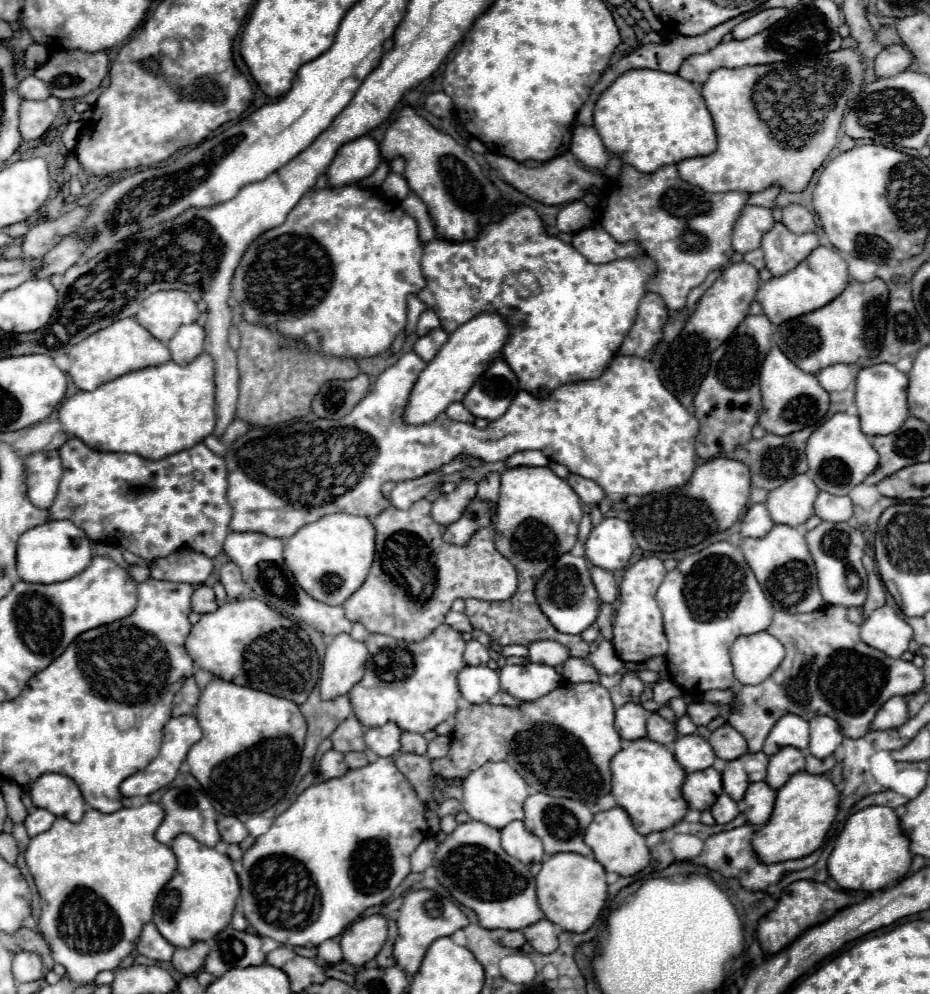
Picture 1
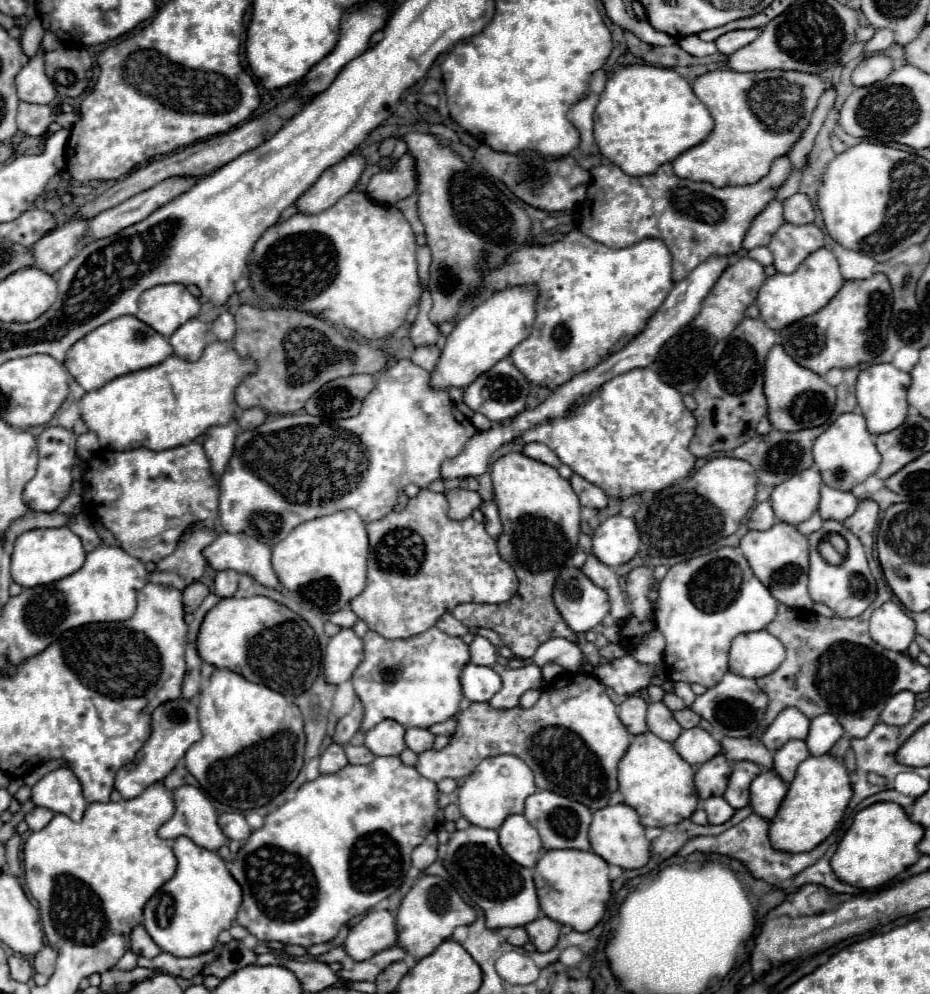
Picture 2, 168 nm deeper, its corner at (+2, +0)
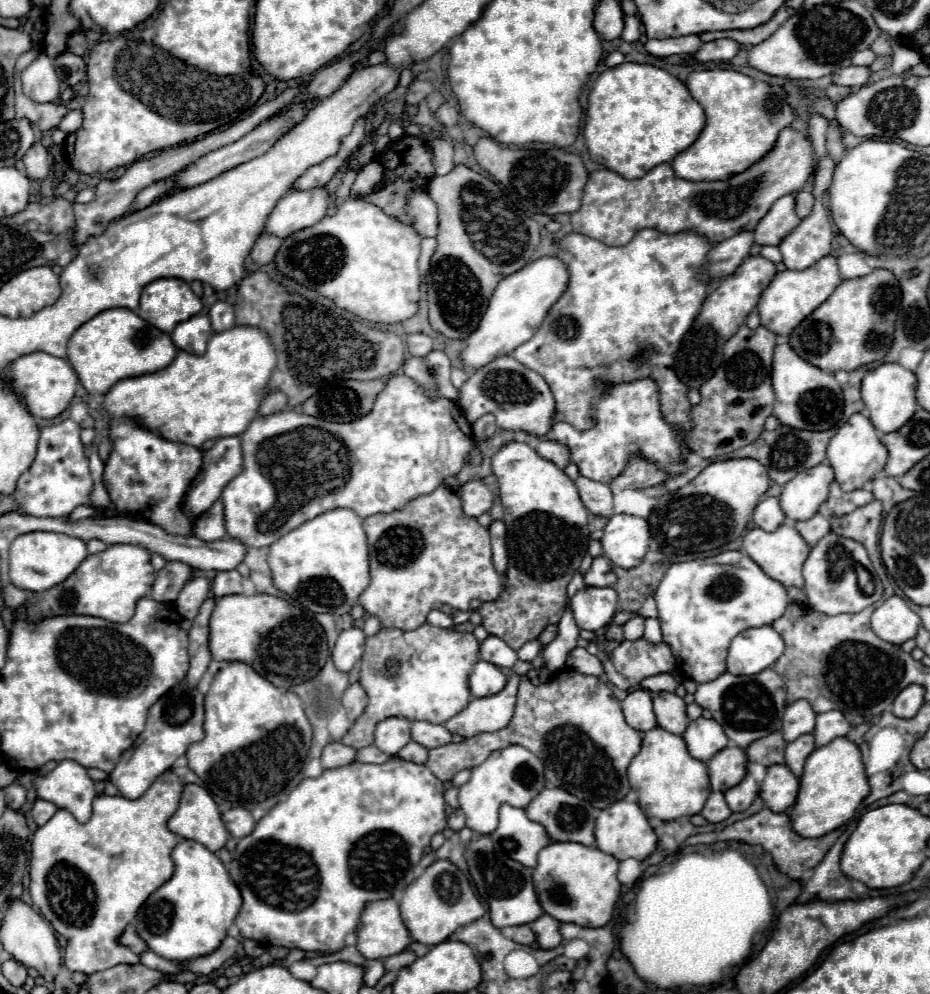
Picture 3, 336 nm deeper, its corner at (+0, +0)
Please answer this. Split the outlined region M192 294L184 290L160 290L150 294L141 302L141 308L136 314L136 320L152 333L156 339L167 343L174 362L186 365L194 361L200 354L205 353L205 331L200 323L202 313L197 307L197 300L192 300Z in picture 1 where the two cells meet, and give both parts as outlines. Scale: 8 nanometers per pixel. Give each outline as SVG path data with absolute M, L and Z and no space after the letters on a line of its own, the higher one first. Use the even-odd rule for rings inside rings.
M160 290L141 302L136 320L156 339L167 343L180 326L200 322L197 300L184 290Z
M200 322L190 323L178 328L174 337L167 342L174 362L186 365L205 353L205 331Z

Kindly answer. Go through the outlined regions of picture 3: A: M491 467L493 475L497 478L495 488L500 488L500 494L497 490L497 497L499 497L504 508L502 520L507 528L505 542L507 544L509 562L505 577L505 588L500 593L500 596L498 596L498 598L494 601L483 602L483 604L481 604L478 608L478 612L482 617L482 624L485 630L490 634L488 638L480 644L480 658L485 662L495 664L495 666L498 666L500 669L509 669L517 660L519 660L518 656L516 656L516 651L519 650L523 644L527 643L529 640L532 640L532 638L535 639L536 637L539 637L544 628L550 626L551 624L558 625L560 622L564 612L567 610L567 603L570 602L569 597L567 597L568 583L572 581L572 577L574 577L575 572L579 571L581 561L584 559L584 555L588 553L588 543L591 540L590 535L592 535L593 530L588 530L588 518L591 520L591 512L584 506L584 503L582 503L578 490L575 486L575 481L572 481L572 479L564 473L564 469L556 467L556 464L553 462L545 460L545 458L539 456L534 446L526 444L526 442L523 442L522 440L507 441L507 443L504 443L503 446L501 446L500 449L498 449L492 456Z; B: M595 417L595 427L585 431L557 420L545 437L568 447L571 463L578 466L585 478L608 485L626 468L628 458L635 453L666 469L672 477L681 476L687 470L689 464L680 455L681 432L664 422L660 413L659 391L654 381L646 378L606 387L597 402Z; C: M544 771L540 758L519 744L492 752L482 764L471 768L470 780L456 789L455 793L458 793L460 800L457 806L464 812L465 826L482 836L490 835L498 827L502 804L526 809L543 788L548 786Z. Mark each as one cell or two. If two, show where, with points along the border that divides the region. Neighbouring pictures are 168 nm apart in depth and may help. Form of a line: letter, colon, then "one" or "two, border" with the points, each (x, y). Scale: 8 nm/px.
A: two, border (490, 635), (496, 635), (503, 639), (515, 651)
B: one
C: one

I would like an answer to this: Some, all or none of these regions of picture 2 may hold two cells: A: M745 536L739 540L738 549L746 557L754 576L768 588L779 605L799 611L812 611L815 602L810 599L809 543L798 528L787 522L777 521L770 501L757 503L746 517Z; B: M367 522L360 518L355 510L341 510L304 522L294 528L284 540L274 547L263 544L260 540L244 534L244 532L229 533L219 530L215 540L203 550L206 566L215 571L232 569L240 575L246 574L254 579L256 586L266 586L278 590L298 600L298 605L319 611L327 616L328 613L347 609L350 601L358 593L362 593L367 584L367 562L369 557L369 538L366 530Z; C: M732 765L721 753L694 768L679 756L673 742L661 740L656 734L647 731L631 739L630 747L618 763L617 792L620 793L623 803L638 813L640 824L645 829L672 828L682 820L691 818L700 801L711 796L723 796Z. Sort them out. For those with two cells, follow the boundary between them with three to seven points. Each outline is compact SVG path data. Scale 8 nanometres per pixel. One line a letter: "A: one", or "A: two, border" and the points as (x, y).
A: two, border (777, 523), (764, 530), (746, 530)
B: two, border (272, 547), (270, 563), (286, 593)
C: two, border (695, 768), (693, 786), (700, 800)

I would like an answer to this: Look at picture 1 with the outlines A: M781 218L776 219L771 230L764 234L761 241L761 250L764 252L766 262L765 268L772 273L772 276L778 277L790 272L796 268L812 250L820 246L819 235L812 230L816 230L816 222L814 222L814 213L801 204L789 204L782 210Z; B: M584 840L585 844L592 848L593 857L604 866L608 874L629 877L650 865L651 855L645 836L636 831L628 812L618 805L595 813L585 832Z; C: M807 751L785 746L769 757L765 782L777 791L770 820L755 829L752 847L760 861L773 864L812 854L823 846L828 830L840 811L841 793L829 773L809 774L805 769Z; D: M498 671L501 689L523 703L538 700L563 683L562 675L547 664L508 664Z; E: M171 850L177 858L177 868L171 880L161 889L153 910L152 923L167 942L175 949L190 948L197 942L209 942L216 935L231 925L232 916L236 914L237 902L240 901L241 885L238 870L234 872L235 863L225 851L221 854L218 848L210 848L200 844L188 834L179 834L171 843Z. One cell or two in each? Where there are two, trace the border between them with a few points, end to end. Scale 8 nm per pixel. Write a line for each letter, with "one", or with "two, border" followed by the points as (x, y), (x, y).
A: two, border (779, 219), (791, 231), (796, 233), (811, 232)
B: one
C: two, border (804, 769), (797, 771), (778, 791)
D: one
E: one

